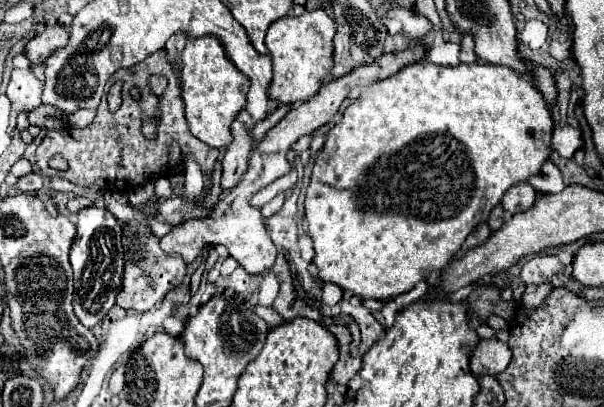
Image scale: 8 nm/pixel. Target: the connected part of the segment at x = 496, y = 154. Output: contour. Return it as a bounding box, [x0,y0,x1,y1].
[304,62,554,300]

